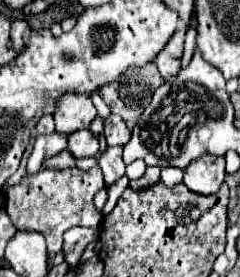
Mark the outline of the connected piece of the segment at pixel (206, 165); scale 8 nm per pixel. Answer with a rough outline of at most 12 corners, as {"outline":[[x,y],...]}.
{"outline":[[204,155],[184,169],[184,185],[212,195],[224,181],[224,157]]}

